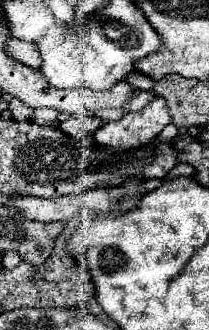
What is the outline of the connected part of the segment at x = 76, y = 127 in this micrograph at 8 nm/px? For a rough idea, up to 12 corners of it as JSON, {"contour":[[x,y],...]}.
{"contour":[[98,117],[60,123],[62,131],[80,139],[94,133],[104,121]]}

